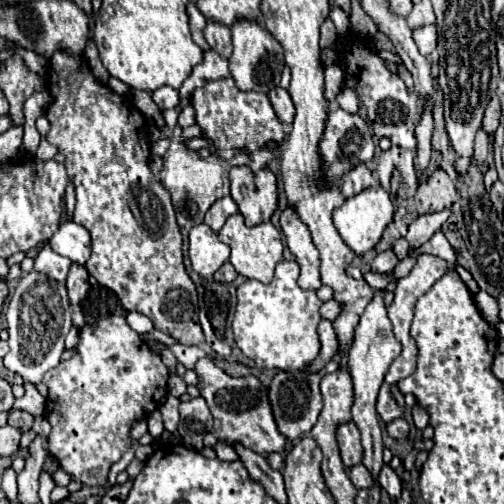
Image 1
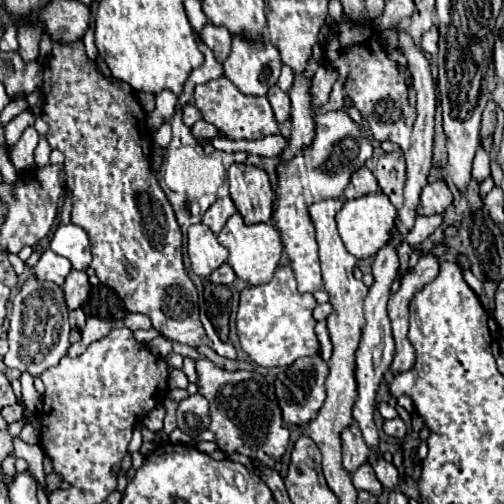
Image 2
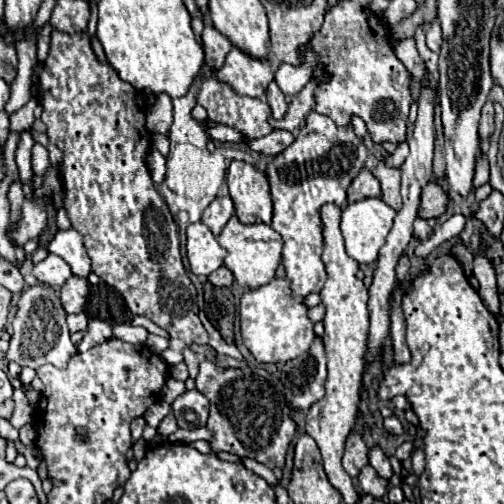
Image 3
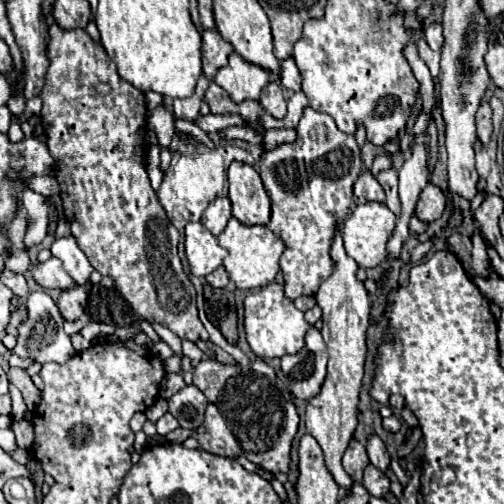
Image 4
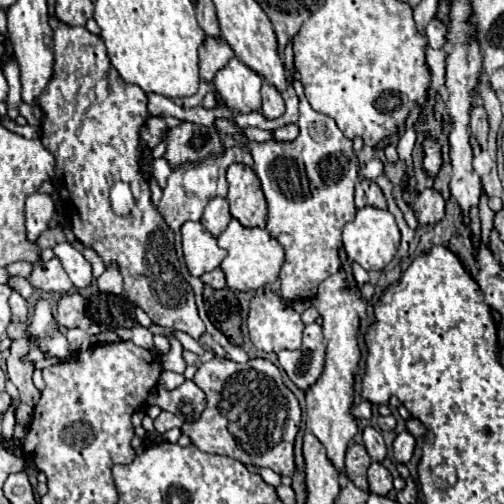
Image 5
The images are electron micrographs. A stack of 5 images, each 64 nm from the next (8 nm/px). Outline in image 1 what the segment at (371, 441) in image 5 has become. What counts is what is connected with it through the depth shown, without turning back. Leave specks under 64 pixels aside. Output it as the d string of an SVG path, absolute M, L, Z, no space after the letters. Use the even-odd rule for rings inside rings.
M384 464L384 466L380 468L378 482L380 482L380 486L382 486L384 490L388 490L390 498L398 498L398 496L400 496L400 490L402 490L400 478L398 478L398 474L394 472L394 468L390 468L388 464Z

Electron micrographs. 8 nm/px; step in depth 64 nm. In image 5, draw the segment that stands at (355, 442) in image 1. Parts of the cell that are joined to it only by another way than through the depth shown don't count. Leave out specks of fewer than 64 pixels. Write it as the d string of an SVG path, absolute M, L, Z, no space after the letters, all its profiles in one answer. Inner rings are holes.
M352 444L348 448L348 452L346 452L346 474L364 492L368 492L366 470L370 464L372 464L372 458L368 456L364 444Z

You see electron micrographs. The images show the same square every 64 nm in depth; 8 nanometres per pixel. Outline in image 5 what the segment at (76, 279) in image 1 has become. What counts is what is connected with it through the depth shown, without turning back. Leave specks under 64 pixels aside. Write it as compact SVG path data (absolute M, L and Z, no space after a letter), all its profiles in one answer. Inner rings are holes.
M64 294L58 302L56 322L66 328L80 326L84 318L84 298L80 294Z

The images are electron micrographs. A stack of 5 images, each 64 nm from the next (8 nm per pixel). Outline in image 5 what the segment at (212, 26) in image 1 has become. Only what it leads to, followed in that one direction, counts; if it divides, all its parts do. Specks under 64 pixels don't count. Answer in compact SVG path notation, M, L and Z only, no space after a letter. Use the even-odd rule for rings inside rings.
M206 38L206 42L198 50L200 60L200 80L212 82L214 74L228 64L228 60L234 56L232 48L220 40L220 38Z

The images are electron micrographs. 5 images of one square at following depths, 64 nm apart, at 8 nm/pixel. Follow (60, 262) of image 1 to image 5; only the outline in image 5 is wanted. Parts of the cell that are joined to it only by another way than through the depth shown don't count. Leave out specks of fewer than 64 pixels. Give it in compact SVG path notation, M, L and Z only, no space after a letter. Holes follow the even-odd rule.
M52 258L50 262L38 262L32 268L30 284L44 292L58 292L66 294L72 290L72 280L68 280L68 274L64 272L58 258Z

